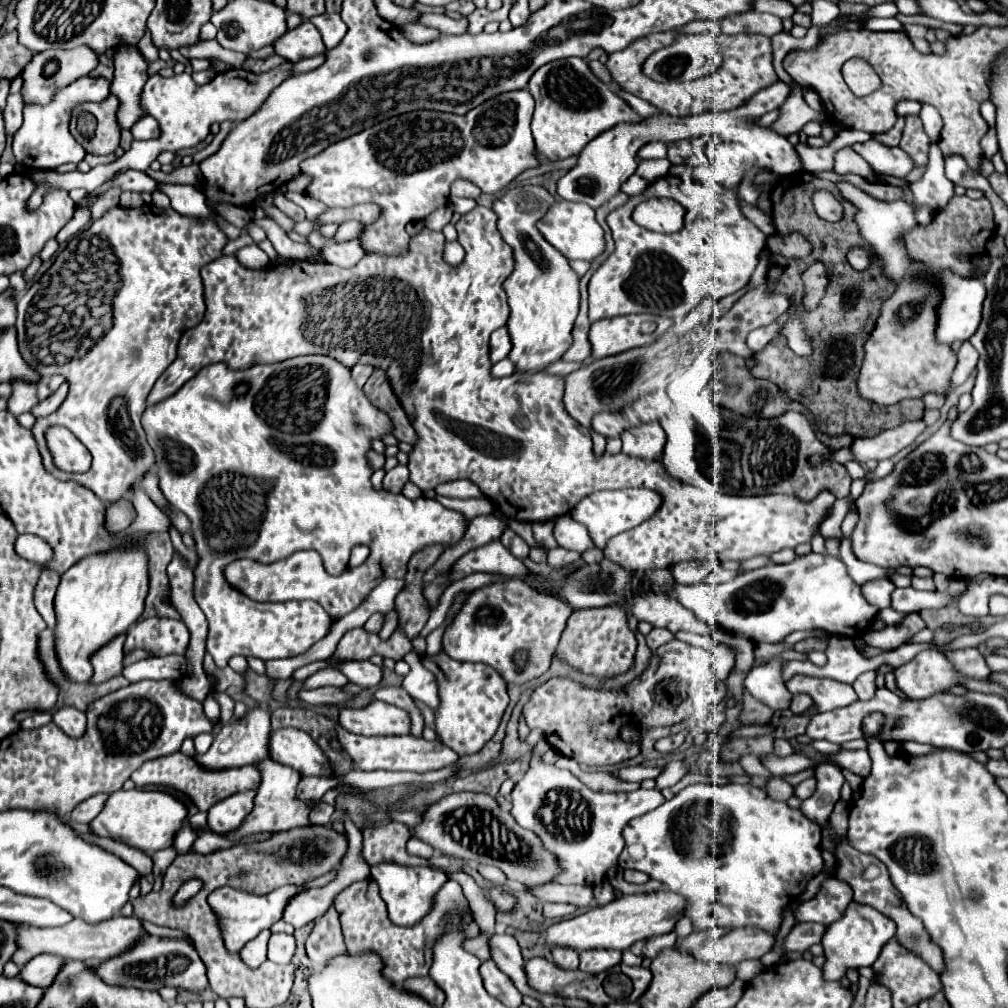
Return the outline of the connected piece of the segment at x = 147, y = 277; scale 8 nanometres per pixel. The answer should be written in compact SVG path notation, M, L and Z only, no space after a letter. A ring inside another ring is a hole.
M145 204L141 208L113 206L95 220L91 228L68 243L51 266L55 268L49 271L58 273L77 251L81 239L91 236L101 236L113 244L111 248L111 244L97 240L95 254L105 254L105 260L115 260L113 252L117 252L117 258L121 260L123 288L113 300L113 328L101 338L101 342L89 348L81 360L71 360L73 354L79 354L79 344L75 344L77 348L71 348L65 344L65 332L59 336L55 330L47 328L47 310L29 310L36 295L49 285L50 278L38 281L17 298L15 326L19 352L25 362L41 376L61 374L69 382L68 395L59 409L45 418L37 418L31 428L45 469L57 480L77 482L95 492L103 502L113 504L123 496L129 496L139 478L155 464L155 452L147 444L141 426L147 396L157 378L177 358L181 334L203 320L205 302L199 270L221 256L229 238L211 216L183 216L173 208L157 208L155 204ZM53 424L67 426L89 448L93 454L93 466L89 472L67 473L53 464L45 439L45 430Z

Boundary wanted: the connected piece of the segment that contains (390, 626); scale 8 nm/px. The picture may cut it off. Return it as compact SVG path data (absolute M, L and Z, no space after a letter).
M393 610L393 612L389 612L389 614L385 616L383 627L378 634L379 637L382 640L387 640L396 630L397 626L398 626L398 614L396 610Z

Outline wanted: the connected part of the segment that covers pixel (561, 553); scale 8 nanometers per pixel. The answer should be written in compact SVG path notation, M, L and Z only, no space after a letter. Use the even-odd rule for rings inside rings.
M555 548L555 550L549 550L547 554L547 562L553 570L561 570L565 566L569 566L571 562L577 562L581 556L577 552L571 552L571 550L565 550L565 548Z

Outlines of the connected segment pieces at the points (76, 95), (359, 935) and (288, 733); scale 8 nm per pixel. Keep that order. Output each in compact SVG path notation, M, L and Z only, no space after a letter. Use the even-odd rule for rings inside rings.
M83 76L81 80L69 84L57 92L57 96L47 106L25 106L23 108L23 126L13 136L13 152L17 164L27 170L55 170L67 162L81 162L85 150L73 140L69 132L69 112L73 106L81 102L101 102L109 96L109 80L107 78L91 78Z
M373 878L347 886L343 892L337 894L335 904L341 916L341 930L345 936L347 952L349 954L377 952L385 962L383 974L387 976L387 980L391 980L395 986L401 986L411 976L429 974L429 968L433 962L431 946L433 946L433 940L437 940L437 932L441 932L441 916L445 916L445 912L449 912L449 908L453 908L457 900L465 900L461 886L455 880L447 880L433 896L433 906L425 914L425 918L419 920L415 926L407 926L407 928L397 926L389 920L387 906L379 896L379 888L377 888L377 882L373 882ZM425 942L427 942L427 960L425 960Z
M277 728L269 736L269 758L291 766L301 776L333 776L325 764L327 754L315 744L315 740L297 728Z

